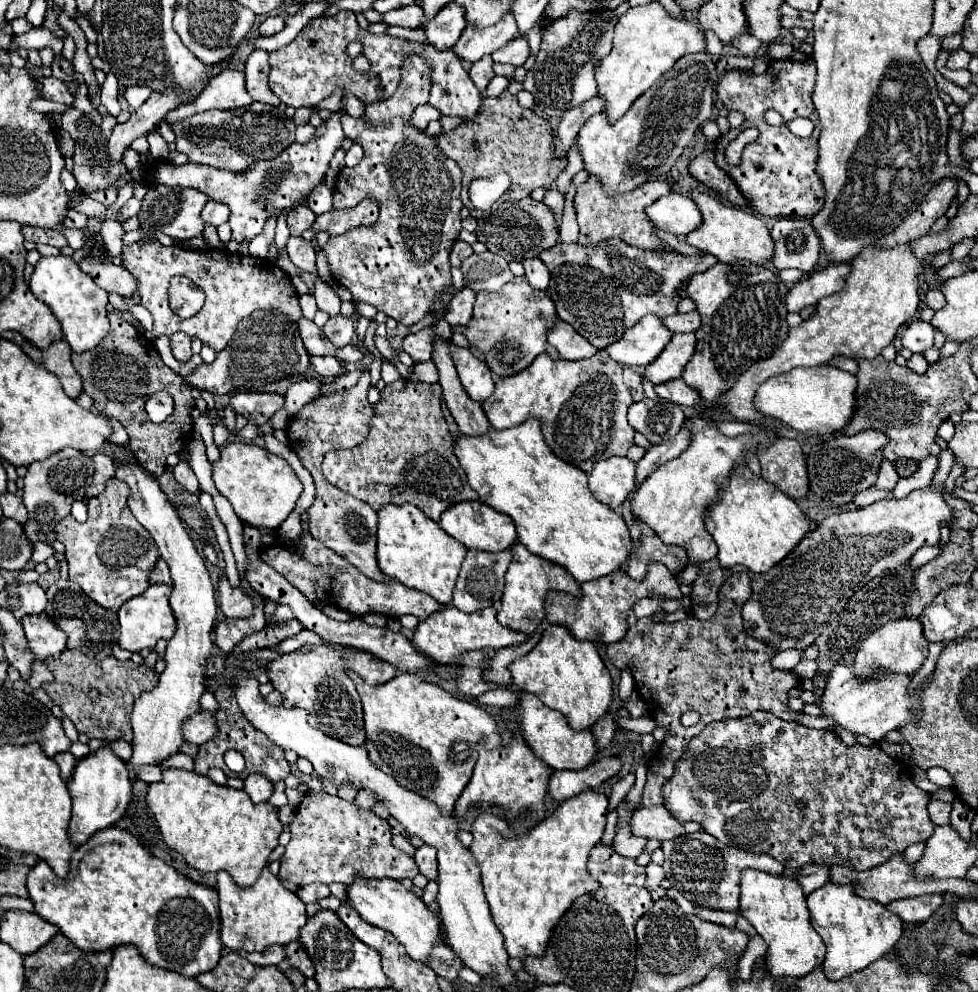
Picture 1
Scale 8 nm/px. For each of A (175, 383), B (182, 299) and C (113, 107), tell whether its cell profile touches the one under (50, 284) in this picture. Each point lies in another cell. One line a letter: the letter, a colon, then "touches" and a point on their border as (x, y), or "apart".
A: touches (100, 340)
B: apart
C: apart

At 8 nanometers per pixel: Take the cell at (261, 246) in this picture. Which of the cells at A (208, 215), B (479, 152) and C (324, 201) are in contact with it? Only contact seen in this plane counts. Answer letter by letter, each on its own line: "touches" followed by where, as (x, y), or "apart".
A: apart
B: apart
C: apart

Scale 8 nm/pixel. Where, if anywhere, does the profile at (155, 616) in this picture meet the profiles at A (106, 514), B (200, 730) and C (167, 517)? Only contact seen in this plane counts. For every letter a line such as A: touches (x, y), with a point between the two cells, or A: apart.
A: touches (133, 597)
B: apart
C: touches (172, 614)

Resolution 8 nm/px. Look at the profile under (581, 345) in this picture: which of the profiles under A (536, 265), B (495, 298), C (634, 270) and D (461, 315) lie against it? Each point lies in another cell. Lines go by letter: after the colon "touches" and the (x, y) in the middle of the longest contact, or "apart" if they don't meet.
A: apart
B: touches (550, 343)
C: touches (578, 333)
D: apart

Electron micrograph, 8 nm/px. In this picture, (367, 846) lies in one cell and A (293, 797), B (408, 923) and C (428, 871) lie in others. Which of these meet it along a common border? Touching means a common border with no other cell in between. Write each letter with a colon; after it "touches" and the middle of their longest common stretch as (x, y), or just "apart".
A: touches (301, 799)
B: touches (372, 877)
C: touches (415, 865)

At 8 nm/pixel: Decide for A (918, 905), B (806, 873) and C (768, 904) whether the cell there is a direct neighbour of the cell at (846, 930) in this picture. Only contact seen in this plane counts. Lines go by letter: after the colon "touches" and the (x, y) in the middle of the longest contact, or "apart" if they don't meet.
A: touches (895, 914)
B: touches (816, 889)
C: touches (816, 931)

